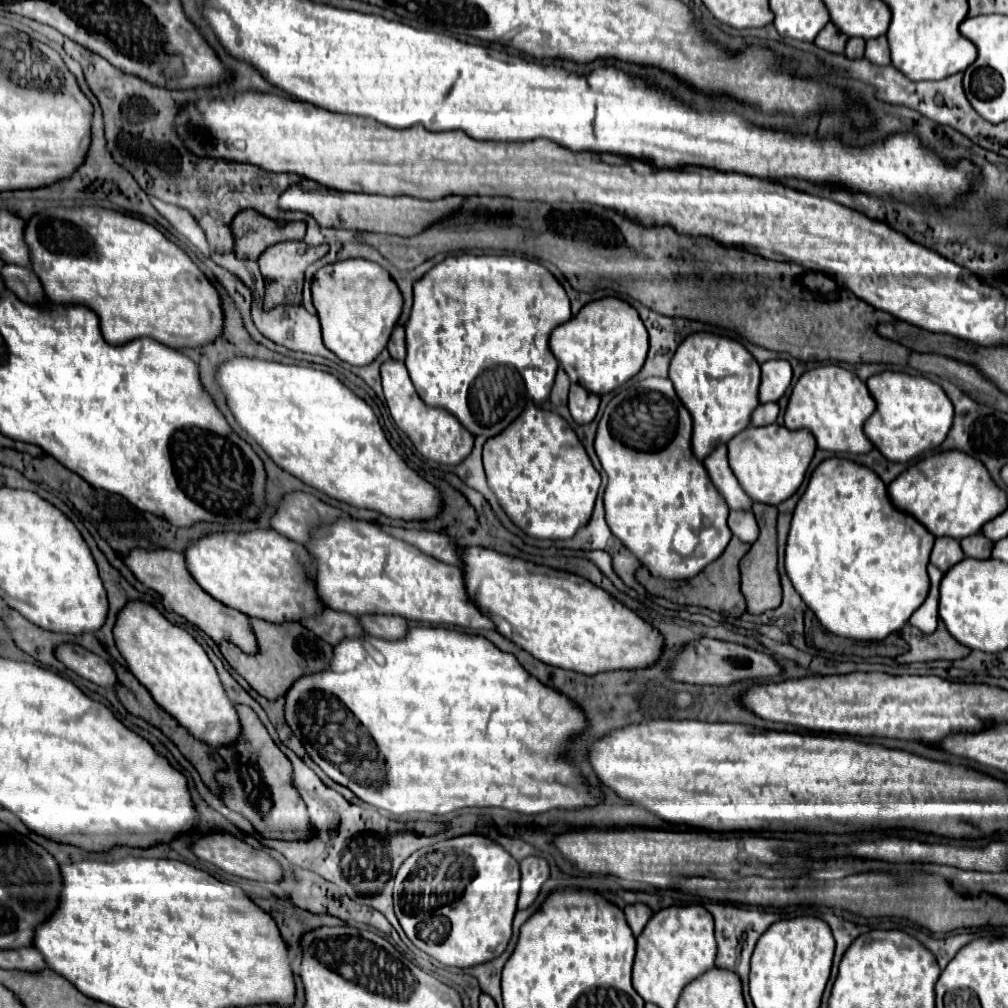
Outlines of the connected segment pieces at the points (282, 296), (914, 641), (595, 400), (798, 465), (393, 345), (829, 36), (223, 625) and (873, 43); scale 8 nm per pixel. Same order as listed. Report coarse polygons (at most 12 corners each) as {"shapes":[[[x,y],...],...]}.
{"shapes":[[[304,240],[260,254],[264,308],[300,304],[306,268],[328,252]],[[942,620],[934,634],[904,626],[910,646],[900,664],[958,660],[968,646],[948,634]],[[570,386],[568,408],[578,424],[594,420],[600,396]],[[748,426],[728,442],[754,502],[780,504],[816,452],[808,430]],[[396,326],[388,352],[396,360],[404,360],[404,326]],[[832,22],[822,28],[814,44],[828,52],[844,50],[848,36]],[[132,550],[126,566],[176,614],[258,654],[250,618],[204,592],[174,550]],[[878,36],[866,42],[866,58],[874,64],[886,66],[888,40]]]}

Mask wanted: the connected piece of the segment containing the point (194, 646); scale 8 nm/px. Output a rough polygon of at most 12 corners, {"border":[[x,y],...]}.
{"border":[[130,600],[114,640],[128,670],[210,746],[240,722],[204,648]]}

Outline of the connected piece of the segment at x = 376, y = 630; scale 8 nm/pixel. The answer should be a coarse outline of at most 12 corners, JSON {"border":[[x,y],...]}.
{"border":[[362,616],[370,636],[400,640],[408,620],[400,616]]}

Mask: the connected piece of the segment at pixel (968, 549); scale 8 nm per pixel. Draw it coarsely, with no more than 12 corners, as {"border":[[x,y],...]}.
{"border":[[982,532],[962,538],[968,558],[990,558],[994,542]]}

